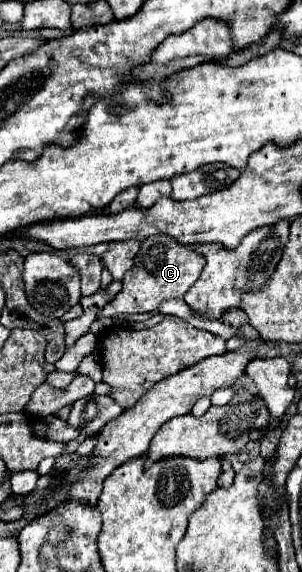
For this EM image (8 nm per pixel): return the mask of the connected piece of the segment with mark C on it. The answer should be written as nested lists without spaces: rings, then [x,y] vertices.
[[[166,234],[142,240],[142,246],[134,258],[134,266],[124,274],[124,280],[122,280],[124,286],[116,294],[116,298],[106,306],[108,314],[104,316],[150,312],[168,298],[182,298],[190,290],[190,286],[198,280],[204,268],[204,258],[192,248],[194,246],[178,244],[174,238]]]

